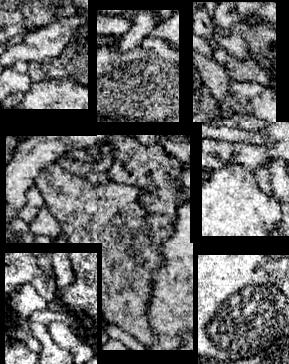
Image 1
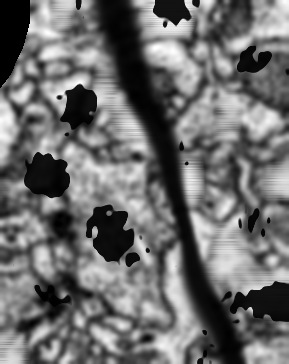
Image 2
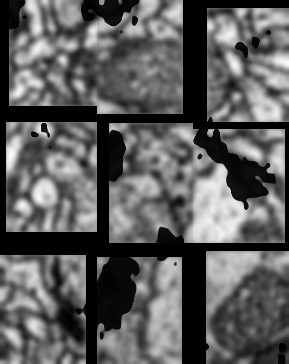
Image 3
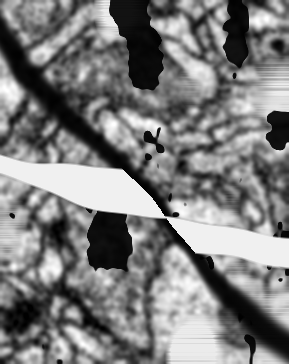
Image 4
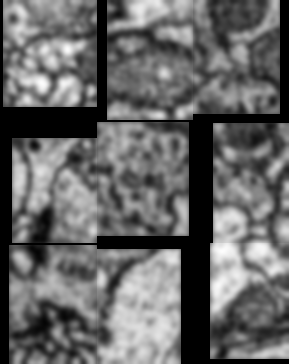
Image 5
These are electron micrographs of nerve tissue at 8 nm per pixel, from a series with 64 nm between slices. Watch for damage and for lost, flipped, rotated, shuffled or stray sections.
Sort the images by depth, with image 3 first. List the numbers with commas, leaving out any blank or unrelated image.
3, 1, 4, 2, 5

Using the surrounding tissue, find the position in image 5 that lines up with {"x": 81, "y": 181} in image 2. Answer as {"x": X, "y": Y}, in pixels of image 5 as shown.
{"x": 71, "y": 206}

